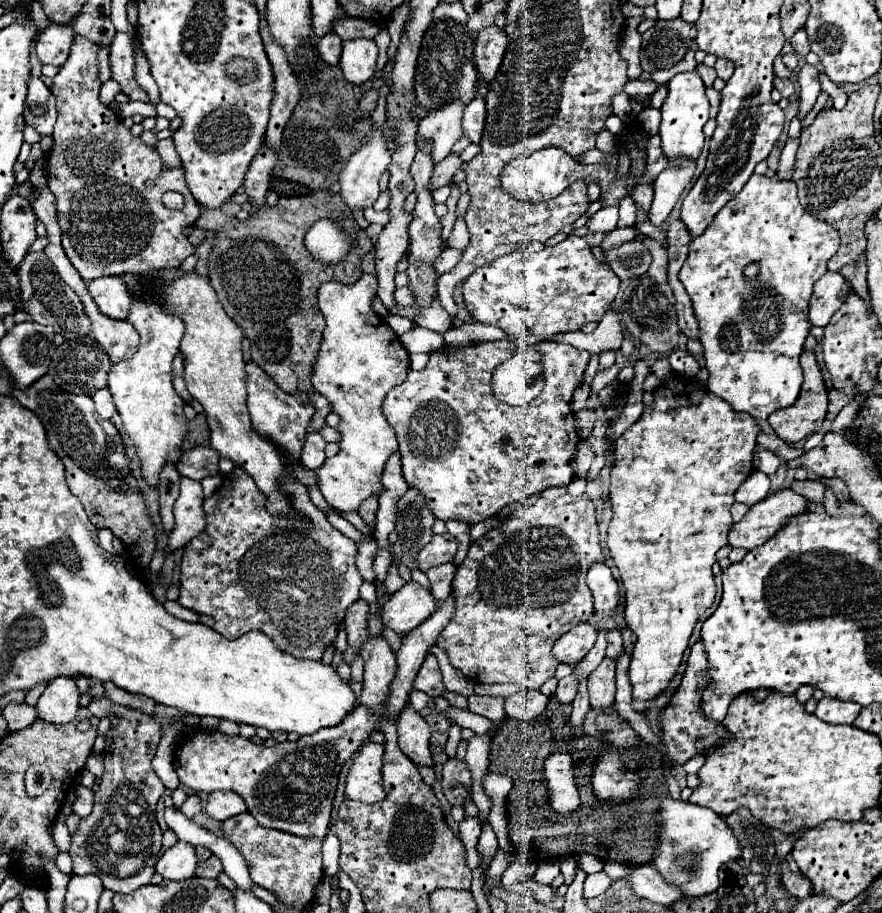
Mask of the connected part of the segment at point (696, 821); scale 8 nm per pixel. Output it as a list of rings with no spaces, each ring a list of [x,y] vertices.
[[[662,801],[660,831],[660,847],[654,857],[654,867],[664,875],[664,879],[668,879],[668,883],[684,887],[686,897],[700,897],[716,891],[720,867],[742,857],[742,847],[726,821],[712,809],[688,801]]]

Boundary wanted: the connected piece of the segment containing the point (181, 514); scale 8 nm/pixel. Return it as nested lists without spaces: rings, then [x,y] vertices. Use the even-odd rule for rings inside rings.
[[[180,477],[180,497],[174,503],[176,527],[170,535],[170,549],[184,547],[190,539],[200,535],[206,527],[206,517],[202,511],[202,485],[198,481]]]

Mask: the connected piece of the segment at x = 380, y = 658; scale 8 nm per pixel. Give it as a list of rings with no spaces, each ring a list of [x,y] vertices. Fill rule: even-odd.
[[[368,637],[362,647],[360,655],[366,663],[364,667],[364,687],[360,695],[360,703],[368,705],[368,709],[382,713],[384,701],[390,691],[390,683],[394,679],[396,671],[396,657],[388,645],[388,641],[378,637]]]

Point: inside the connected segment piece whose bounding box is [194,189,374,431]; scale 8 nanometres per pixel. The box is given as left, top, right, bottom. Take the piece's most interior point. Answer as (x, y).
(267, 281)

